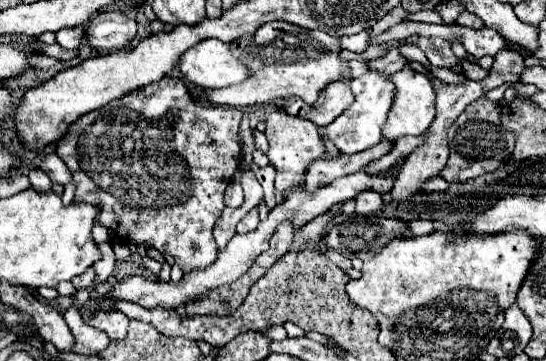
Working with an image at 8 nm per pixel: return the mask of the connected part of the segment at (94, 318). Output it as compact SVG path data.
M95 311L89 319L89 325L107 333L111 341L123 341L127 335L129 319L119 311Z

